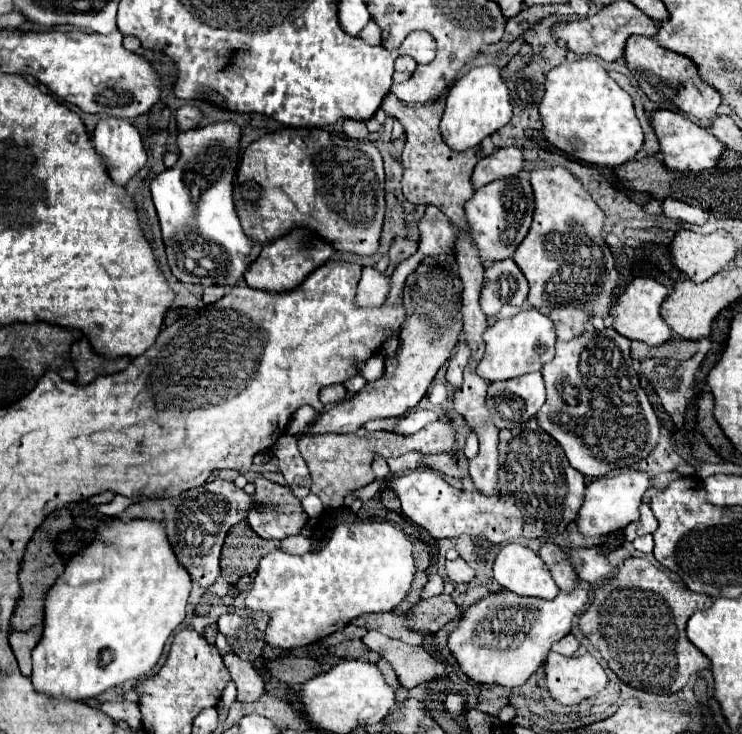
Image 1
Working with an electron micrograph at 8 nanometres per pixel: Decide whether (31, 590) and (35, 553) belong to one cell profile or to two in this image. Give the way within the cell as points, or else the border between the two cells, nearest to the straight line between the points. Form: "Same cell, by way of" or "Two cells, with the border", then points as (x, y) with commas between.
Same cell, by way of (33, 589)

